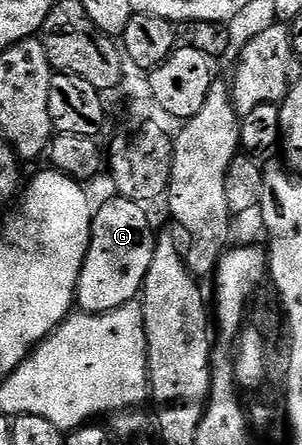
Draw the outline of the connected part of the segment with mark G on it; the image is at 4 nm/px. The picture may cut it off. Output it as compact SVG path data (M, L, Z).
M115 196L112 202L107 202L100 210L98 207L94 211L91 219L91 243L75 289L75 300L80 311L88 314L104 314L140 297L145 272L149 272L149 264L153 264L156 239L156 235L151 234L151 222L143 210L146 209L140 203L132 202L130 198Z

